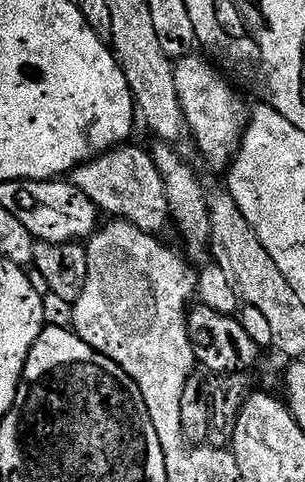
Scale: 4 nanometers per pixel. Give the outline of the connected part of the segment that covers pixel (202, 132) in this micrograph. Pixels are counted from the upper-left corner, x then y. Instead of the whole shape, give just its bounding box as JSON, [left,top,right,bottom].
[175,55,251,173]

